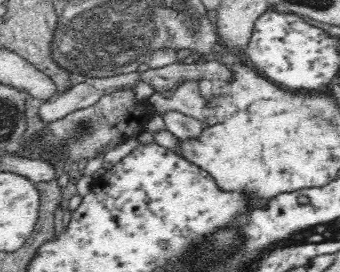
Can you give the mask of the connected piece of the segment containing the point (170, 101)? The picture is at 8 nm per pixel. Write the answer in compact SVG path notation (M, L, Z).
M194 79L180 81L170 98L157 98L156 108L159 113L174 109L192 118L206 119L203 112L205 99L200 95L198 82Z

